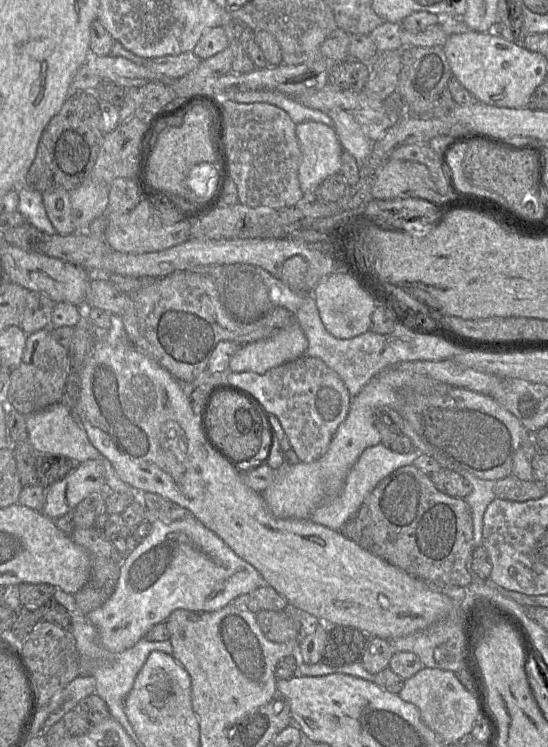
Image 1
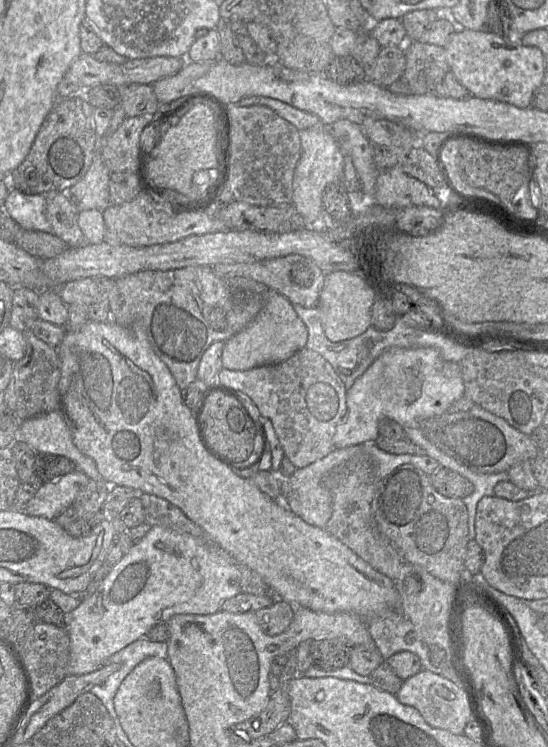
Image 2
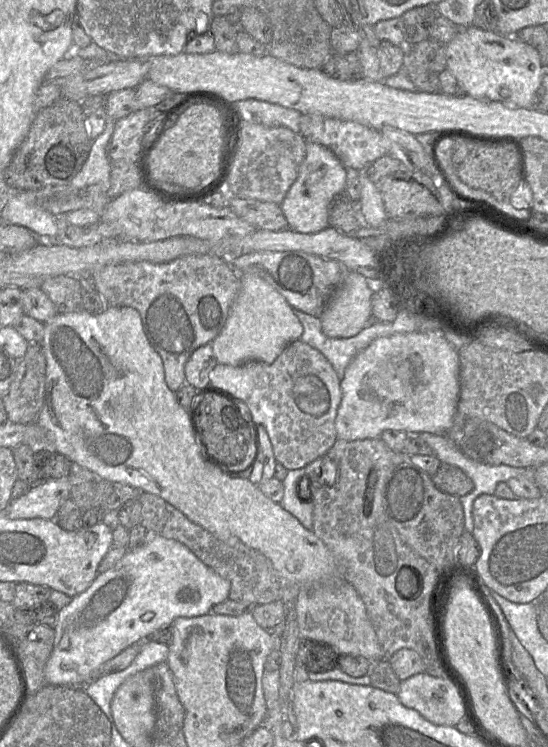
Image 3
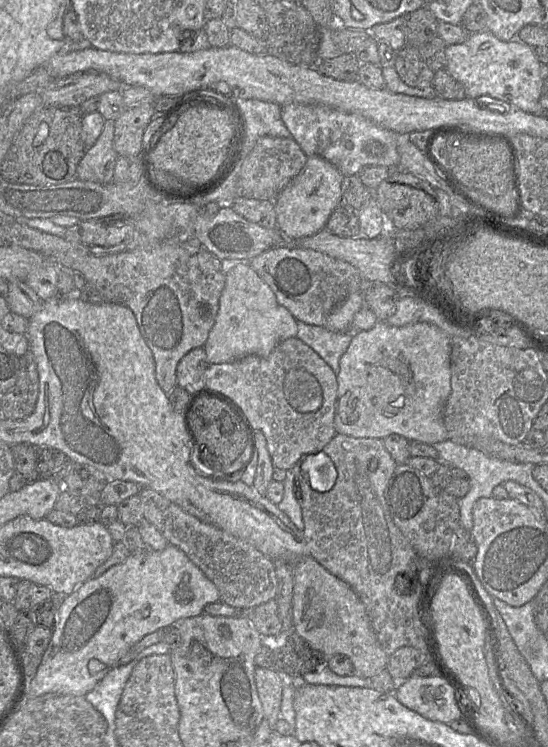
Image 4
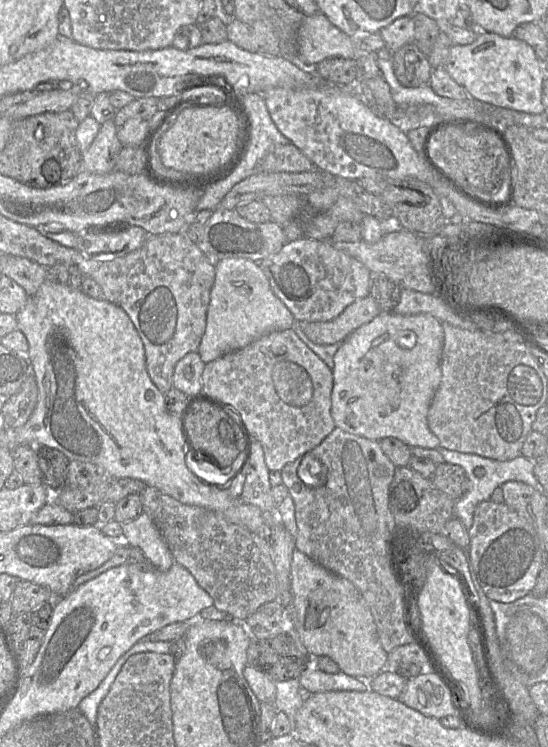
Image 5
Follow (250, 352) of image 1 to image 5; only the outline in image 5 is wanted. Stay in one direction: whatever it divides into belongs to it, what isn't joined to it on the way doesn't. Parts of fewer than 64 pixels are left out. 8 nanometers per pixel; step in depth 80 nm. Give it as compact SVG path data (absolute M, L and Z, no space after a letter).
M247 258L221 259L215 263L206 328L197 352L206 364L248 346L267 333L291 329L295 322L293 314L274 294L258 263Z

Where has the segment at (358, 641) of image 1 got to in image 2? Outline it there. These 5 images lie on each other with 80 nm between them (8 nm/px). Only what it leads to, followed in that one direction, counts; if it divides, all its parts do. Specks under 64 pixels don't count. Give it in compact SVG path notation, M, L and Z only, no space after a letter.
M341 639L310 642L312 666L324 671L337 670L349 665L353 647Z

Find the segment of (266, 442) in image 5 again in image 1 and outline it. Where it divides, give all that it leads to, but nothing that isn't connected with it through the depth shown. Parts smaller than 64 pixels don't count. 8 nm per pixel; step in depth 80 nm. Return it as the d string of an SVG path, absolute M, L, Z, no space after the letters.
M307 354L264 374L230 372L227 382L252 393L267 413L279 419L292 449L303 463L315 462L326 453L332 437L348 415L352 398L333 369L320 358Z

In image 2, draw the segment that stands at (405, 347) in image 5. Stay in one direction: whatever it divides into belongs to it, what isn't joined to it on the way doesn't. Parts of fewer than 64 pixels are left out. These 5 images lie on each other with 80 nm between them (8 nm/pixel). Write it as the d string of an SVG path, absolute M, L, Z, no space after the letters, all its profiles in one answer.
M391 348L382 353L346 391L346 413L336 427L334 448L375 442L379 422L390 418L403 428L418 428L424 419L440 416L464 396L458 363L445 361L435 348Z

